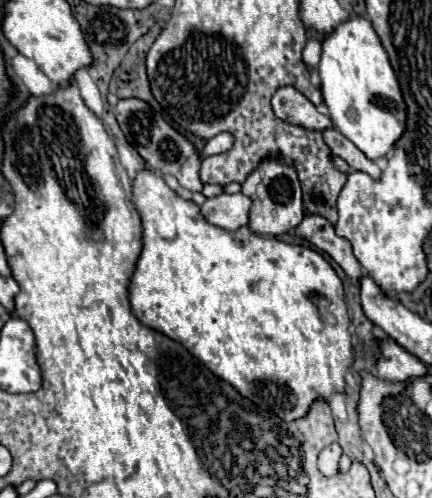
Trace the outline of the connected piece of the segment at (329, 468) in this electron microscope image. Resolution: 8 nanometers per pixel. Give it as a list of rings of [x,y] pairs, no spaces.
[[[334,442],[330,446],[326,446],[320,456],[318,456],[318,470],[324,474],[324,476],[332,476],[338,472],[338,460],[342,456],[342,448]]]

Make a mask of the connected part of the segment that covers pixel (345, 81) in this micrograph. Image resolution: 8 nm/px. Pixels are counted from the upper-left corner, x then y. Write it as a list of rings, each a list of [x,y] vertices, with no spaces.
[[[348,18],[322,42],[318,74],[334,126],[370,160],[384,158],[404,134],[406,106],[388,54],[366,18]]]

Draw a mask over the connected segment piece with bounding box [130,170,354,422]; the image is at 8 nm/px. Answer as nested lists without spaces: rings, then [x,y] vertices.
[[[142,170],[136,176],[132,190],[134,190],[136,208],[138,208],[140,216],[142,216],[144,248],[142,248],[142,254],[140,254],[138,262],[136,262],[136,270],[134,270],[134,276],[132,276],[130,304],[132,304],[132,310],[134,310],[136,318],[144,326],[148,326],[148,328],[152,328],[156,332],[162,332],[164,336],[180,342],[192,356],[196,356],[200,362],[204,362],[204,366],[208,366],[208,370],[212,370],[212,374],[216,374],[218,378],[224,378],[240,394],[244,394],[246,398],[256,402],[256,406],[260,406],[262,410],[274,412],[284,422],[304,418],[304,414],[308,414],[308,410],[312,408],[312,402],[316,402],[316,398],[324,398],[324,402],[328,402],[332,394],[336,394],[336,392],[344,394],[346,392],[344,376],[346,376],[348,368],[354,362],[354,354],[352,354],[352,346],[350,346],[350,318],[348,318],[348,312],[346,312],[344,288],[342,288],[342,280],[336,276],[334,268],[316,250],[296,246],[296,244],[286,244],[282,240],[268,238],[268,236],[256,236],[256,234],[252,234],[248,230],[248,226],[238,228],[236,232],[228,232],[224,228],[208,224],[202,218],[200,208],[194,202],[178,198],[166,186],[166,182],[160,176],[154,176],[148,170]]]

